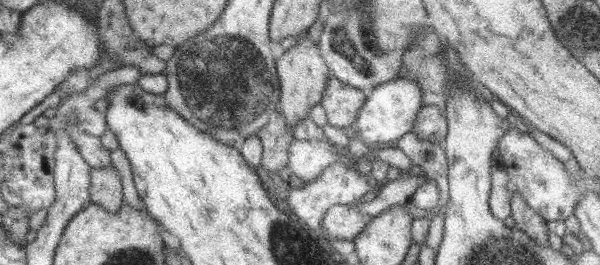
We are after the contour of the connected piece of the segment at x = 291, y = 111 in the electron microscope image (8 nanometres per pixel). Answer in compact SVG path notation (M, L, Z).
M307 32L297 35L297 44L288 49L285 54L277 59L278 74L282 83L282 99L280 109L283 116L287 118L289 128L297 126L301 118L308 116L309 110L320 102L324 97L324 89L327 86L331 72L320 55L319 47L309 39Z

